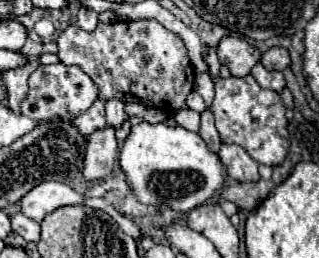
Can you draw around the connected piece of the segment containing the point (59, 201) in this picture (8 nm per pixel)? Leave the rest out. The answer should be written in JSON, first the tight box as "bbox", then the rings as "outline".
{"bbox":[20,182,100,222],"outline":[[[42,182],[20,200],[22,214],[26,214],[36,222],[42,222],[44,216],[54,212],[56,208],[74,206],[74,204],[88,204],[96,208],[96,204],[100,202],[96,202],[96,198],[86,198],[74,192],[68,184],[62,182]]]}

